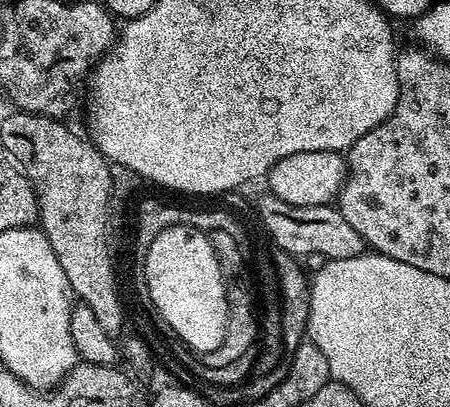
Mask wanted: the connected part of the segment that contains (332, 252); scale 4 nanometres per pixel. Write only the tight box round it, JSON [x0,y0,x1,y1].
[257,194,367,261]

